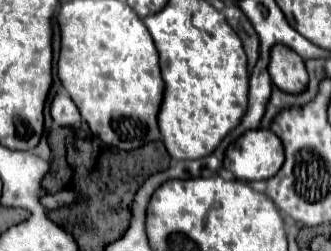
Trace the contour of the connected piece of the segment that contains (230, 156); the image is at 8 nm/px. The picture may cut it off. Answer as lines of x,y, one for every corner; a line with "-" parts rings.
247,130
243,136
239,136
239,140
235,140
227,150
225,150
225,158
223,158
223,168
231,170
233,176
237,180
267,180
271,176
277,174
277,170
281,168
285,156
283,156
283,146
281,140
271,132
271,130

